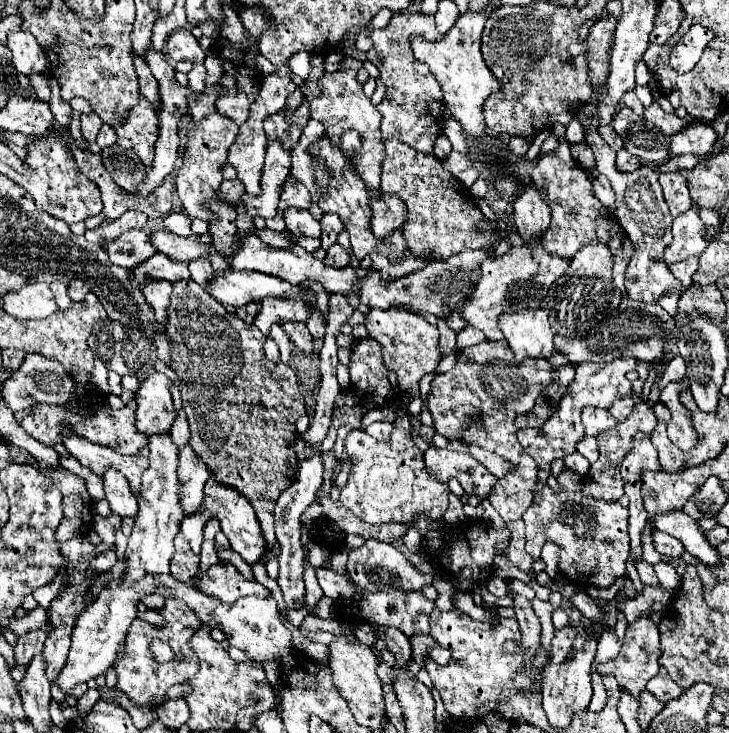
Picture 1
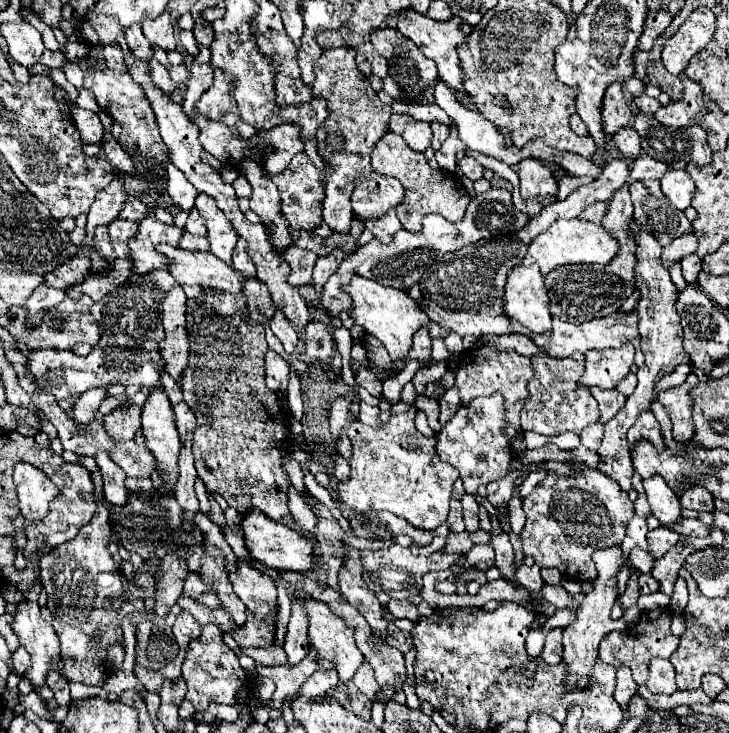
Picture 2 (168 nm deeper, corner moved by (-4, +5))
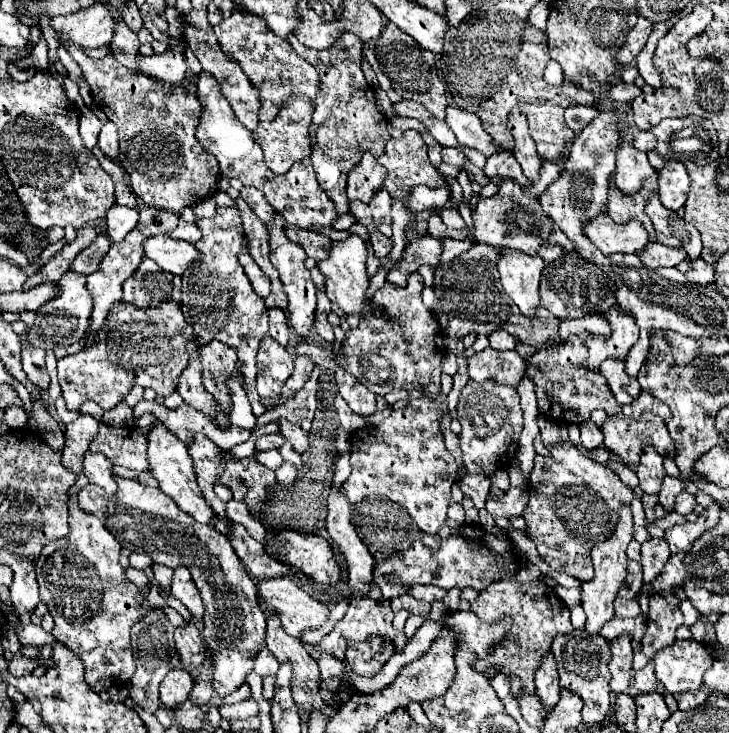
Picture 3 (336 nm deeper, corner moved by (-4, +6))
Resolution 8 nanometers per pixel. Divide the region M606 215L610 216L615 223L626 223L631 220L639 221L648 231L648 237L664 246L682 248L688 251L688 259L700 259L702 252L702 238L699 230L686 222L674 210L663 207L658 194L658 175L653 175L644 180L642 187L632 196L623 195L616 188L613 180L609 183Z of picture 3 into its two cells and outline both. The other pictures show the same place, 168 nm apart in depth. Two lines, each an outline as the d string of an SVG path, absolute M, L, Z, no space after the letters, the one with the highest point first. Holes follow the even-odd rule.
M653 175L644 180L642 187L632 196L623 195L616 188L614 181L611 180L605 214L610 216L615 223L626 223L631 220L639 221L648 231L648 237L655 239L656 232L645 211L646 202L653 191L658 191L658 175Z
M658 191L651 192L645 211L656 232L656 242L688 251L688 259L700 259L702 238L699 230L681 218L676 211L664 208Z

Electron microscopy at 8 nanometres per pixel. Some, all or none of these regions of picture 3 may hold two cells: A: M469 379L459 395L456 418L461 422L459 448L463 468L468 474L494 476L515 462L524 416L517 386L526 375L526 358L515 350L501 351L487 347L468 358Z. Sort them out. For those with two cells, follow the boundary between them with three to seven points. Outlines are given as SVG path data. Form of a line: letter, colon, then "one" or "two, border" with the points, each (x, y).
A: two, border (470, 381), (485, 382), (491, 380), (495, 383), (502, 383), (515, 388)

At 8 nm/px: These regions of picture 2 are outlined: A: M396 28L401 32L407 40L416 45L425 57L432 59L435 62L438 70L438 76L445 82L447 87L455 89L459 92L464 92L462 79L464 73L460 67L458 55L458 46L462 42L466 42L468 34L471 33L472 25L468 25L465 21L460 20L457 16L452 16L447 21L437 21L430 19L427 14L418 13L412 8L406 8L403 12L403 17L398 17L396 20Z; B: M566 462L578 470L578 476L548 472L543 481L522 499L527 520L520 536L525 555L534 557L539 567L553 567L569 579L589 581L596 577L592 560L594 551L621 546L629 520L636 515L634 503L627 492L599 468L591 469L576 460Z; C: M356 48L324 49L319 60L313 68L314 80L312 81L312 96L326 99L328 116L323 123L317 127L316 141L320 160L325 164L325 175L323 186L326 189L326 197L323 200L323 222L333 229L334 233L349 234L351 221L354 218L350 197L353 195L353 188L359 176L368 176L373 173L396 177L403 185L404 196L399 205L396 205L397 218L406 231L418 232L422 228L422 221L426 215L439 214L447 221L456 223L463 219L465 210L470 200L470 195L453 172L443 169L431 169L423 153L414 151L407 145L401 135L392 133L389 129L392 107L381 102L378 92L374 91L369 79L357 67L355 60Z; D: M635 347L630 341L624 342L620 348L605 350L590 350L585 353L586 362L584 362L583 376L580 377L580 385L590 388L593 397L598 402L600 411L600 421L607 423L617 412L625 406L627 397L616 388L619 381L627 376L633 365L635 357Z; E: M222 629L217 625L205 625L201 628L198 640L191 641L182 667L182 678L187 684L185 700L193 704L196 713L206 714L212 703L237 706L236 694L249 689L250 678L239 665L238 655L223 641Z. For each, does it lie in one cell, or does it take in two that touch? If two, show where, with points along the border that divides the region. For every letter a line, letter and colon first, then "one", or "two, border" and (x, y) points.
A: one
B: one
C: two, border (389, 130), (378, 140), (370, 154), (370, 164), (374, 169)
D: two, border (590, 388), (594, 386), (615, 388)
E: one

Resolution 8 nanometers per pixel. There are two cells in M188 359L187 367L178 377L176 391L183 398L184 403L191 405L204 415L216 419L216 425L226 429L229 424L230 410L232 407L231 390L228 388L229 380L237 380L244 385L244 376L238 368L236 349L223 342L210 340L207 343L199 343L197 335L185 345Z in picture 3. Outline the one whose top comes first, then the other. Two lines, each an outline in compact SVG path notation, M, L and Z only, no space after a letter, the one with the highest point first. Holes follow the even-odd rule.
M194 335L185 345L188 359L187 367L178 377L176 391L183 398L184 403L191 405L204 415L216 419L216 425L221 429L226 429L229 418L224 413L223 407L215 403L214 396L207 392L202 382L202 367L198 353L199 339Z
M210 340L207 343L199 343L198 353L203 386L211 396L214 396L215 403L223 407L224 413L229 418L232 400L227 382L232 379L244 385L244 376L237 364L236 349L223 342Z

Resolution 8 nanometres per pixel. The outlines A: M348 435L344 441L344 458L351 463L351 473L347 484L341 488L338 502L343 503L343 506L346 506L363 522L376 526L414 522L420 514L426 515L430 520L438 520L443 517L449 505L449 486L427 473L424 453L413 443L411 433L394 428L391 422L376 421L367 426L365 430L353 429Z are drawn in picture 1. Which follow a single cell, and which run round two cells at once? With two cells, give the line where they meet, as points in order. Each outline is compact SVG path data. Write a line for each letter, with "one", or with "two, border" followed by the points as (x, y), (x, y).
A: two, border (394, 428), (386, 441), (379, 441), (364, 431)

